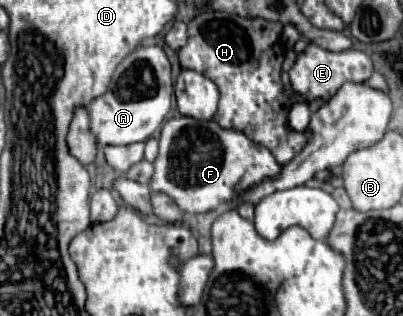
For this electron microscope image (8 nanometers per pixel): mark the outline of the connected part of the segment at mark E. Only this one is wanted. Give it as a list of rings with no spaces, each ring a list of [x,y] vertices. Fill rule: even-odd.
[[[304,50],[298,54],[292,70],[290,70],[290,84],[296,88],[298,94],[306,98],[330,98],[336,90],[348,82],[366,82],[372,74],[372,60],[360,50],[344,50],[344,52],[330,52],[330,50]]]

